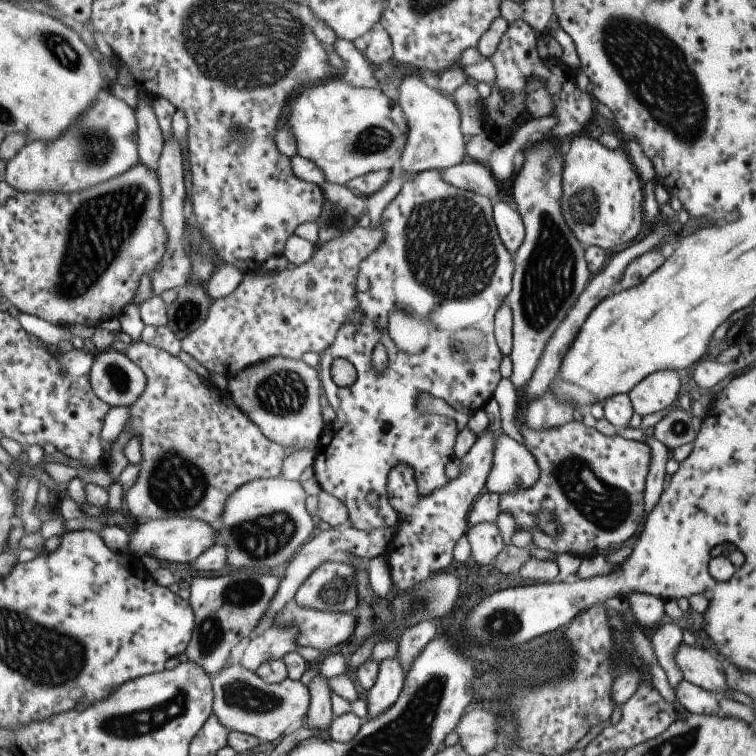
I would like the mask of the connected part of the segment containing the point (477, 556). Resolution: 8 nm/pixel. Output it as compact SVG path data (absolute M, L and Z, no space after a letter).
M495 522L474 524L465 536L470 546L471 558L482 568L489 566L505 546Z

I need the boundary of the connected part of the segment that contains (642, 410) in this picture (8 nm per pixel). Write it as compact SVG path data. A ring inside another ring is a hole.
M671 369L648 374L628 392L632 409L639 416L672 408L684 391L686 381L680 372Z

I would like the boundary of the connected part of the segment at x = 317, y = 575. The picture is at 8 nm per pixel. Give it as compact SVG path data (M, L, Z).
M325 561L297 588L294 605L325 612L354 612L355 569L349 563Z

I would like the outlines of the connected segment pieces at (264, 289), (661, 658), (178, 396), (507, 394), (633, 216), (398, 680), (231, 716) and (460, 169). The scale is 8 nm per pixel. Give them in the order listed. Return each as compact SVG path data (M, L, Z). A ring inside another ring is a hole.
M380 222L377 226L368 225L366 228L354 225L345 230L339 238L318 244L311 258L295 268L263 275L257 274L257 269L255 272L243 273L238 282L239 286L227 296L212 300L205 320L185 338L179 339L180 350L195 358L209 374L219 374L226 379L271 357L299 360L304 352L319 355L325 348L329 348L343 322L361 324L363 312L355 298L355 276L361 260L365 260L381 242L383 227Z
M660 623L650 639L655 660L665 672L671 690L675 690L675 686L682 680L681 672L679 672L679 668L675 664L675 658L673 658L675 650L682 640L681 631L677 624Z
M141 339L127 345L123 353L145 374L145 390L129 405L129 418L123 424L131 436L139 436L141 455L139 474L123 498L124 515L139 520L184 517L210 524L221 516L225 498L237 488L253 479L279 476L284 449L261 434L261 430L233 404L225 389L206 382L178 357Z
M500 378L497 386L495 386L495 390L493 390L492 398L494 398L498 405L503 433L524 446L525 442L523 442L517 427L517 402L514 389L508 378Z
M582 131L569 138L569 148L563 157L561 168L561 214L567 228L585 248L598 246L602 251L621 247L631 242L637 234L643 221L642 193L643 183L633 169L633 164L621 148L607 148L600 139L589 137Z
M395 657L379 661L375 682L366 692L366 709L369 720L389 710L401 692L404 672Z
M238 662L226 664L211 676L212 712L229 731L239 731L254 736L261 743L273 742L296 728L309 712L308 686L299 680L283 679L275 684L265 684L254 672Z
M464 161L449 168L441 169L443 182L455 188L469 191L489 200L499 194L497 180L491 176L486 164Z

